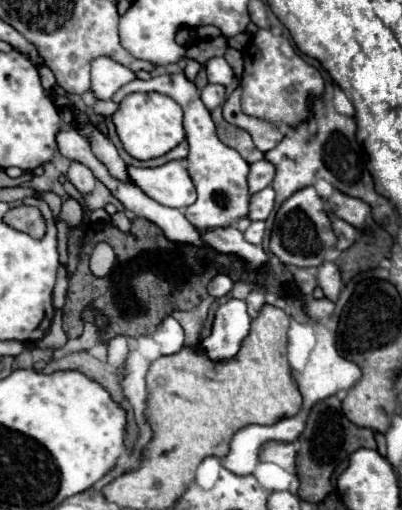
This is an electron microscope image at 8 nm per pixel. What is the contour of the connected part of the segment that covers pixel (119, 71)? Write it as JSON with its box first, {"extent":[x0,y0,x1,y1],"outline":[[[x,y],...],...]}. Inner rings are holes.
{"extent":[91,57,137,99],"outline":[[[97,57],[91,65],[91,91],[99,99],[111,99],[113,93],[133,81],[137,75],[129,67],[109,59],[109,57]]]}

